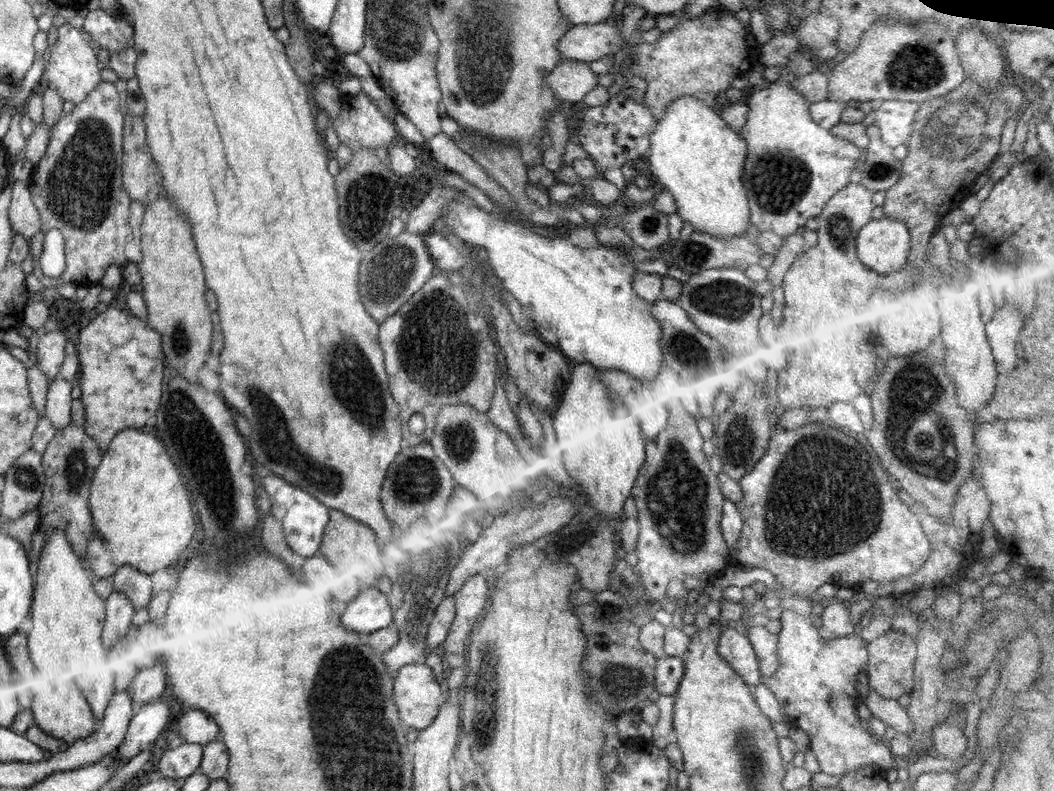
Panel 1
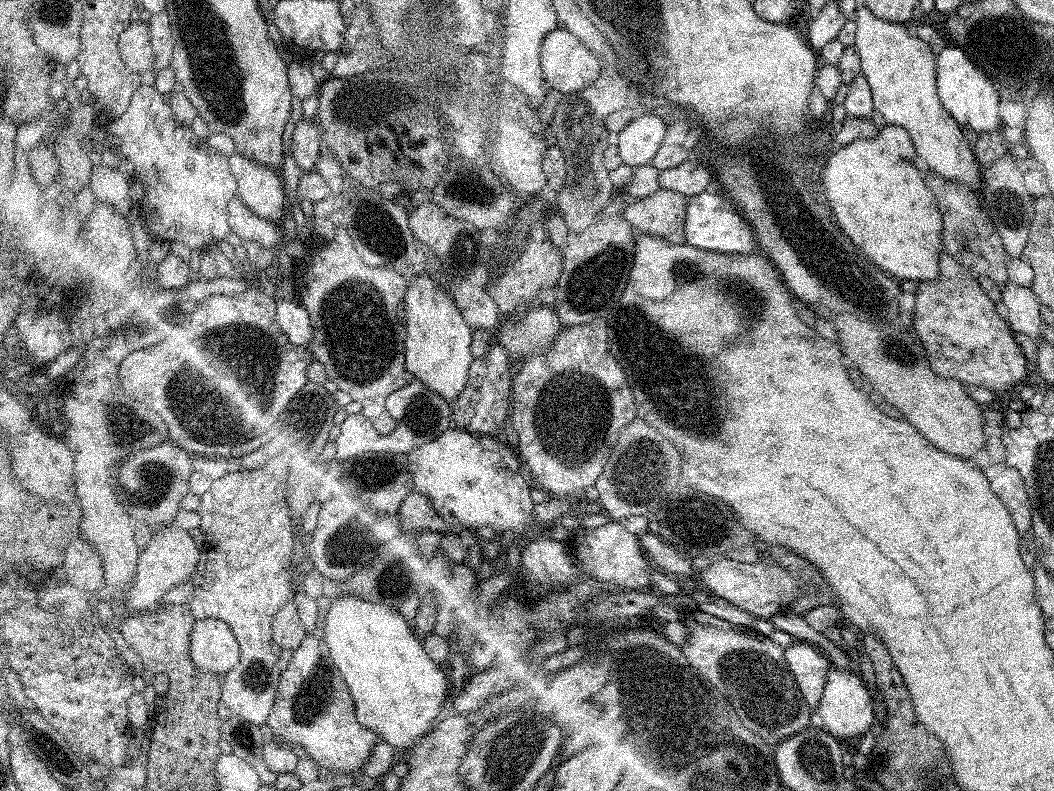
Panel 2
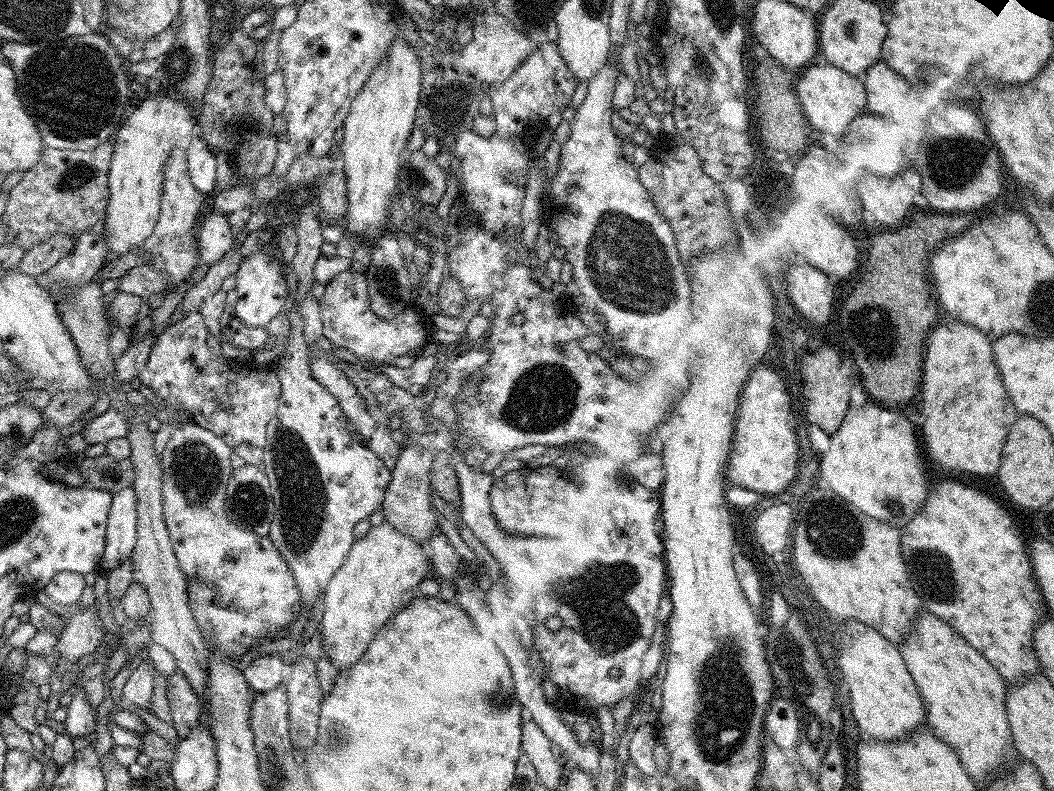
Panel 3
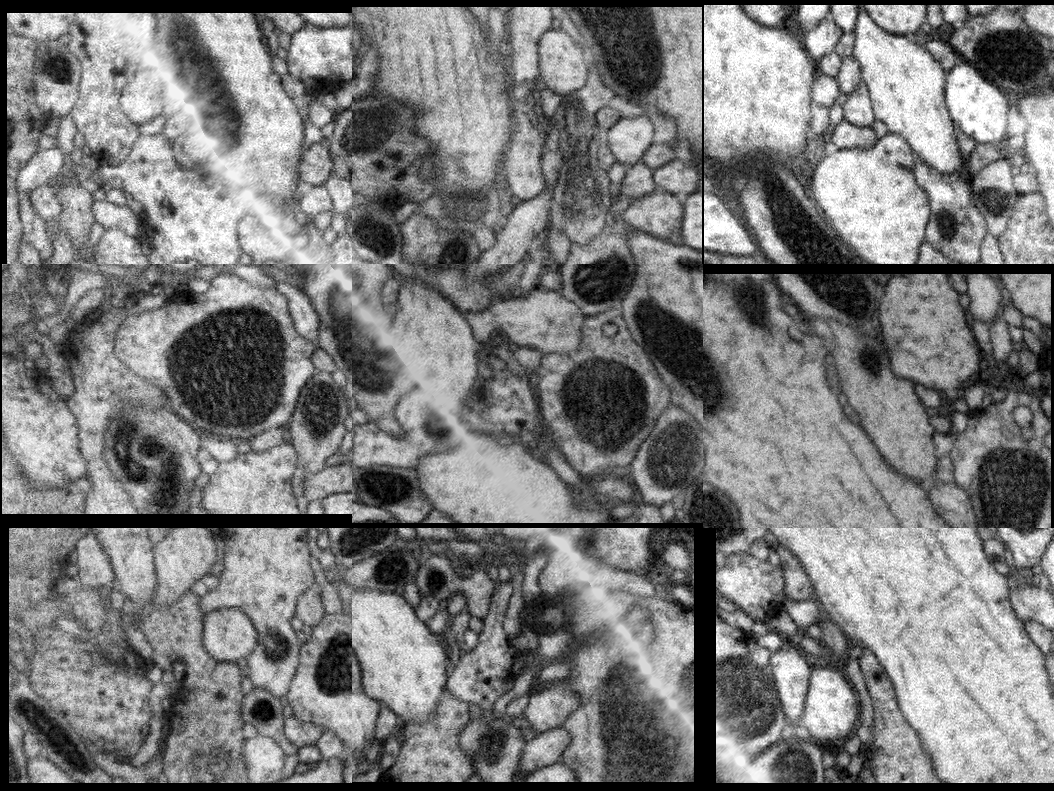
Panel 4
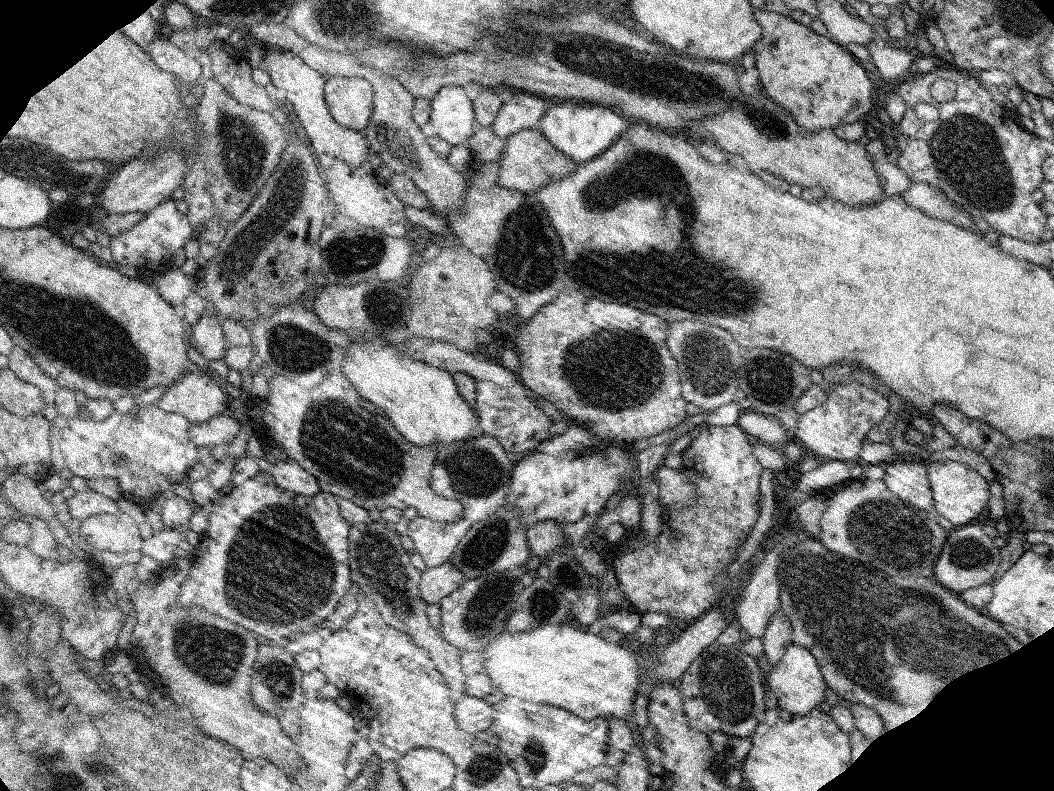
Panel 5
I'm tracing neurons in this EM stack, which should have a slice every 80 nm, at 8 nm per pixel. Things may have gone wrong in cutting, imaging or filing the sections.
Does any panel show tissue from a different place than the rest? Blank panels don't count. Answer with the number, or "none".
3

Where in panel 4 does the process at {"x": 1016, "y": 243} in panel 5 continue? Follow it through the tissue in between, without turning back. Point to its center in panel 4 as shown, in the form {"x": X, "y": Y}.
{"x": 1030, "y": 603}

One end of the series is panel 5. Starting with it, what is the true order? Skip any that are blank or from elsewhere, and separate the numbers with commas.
5, 2, 4, 1

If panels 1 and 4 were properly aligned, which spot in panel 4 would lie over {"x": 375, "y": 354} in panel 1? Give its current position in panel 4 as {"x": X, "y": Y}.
{"x": 667, "y": 381}

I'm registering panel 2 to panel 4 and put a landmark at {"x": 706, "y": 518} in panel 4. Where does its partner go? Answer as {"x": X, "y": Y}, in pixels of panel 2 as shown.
{"x": 687, "y": 520}

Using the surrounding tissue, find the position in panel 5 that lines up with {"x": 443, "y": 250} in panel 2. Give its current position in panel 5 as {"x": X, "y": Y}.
{"x": 362, "y": 326}

